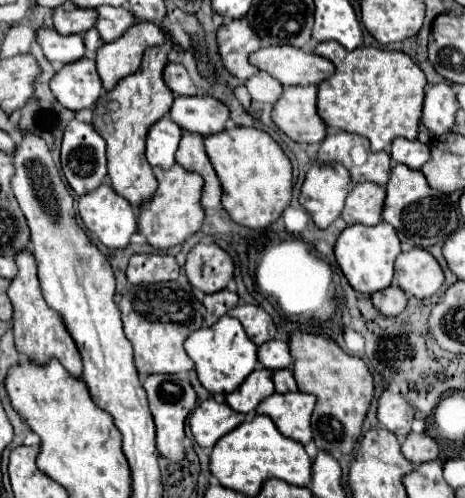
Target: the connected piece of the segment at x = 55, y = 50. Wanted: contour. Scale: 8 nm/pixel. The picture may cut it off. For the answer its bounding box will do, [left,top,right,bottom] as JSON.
[35,26,85,64]

